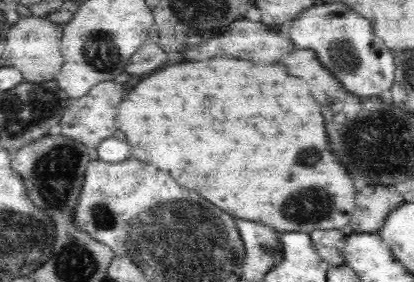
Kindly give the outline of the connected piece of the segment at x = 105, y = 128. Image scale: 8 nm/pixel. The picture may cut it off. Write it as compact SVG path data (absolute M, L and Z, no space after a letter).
M105 81L95 84L85 96L71 100L61 116L56 127L59 134L75 139L87 148L98 148L99 143L105 138L113 137L115 126L115 114L117 107L123 102L123 86L115 81Z

